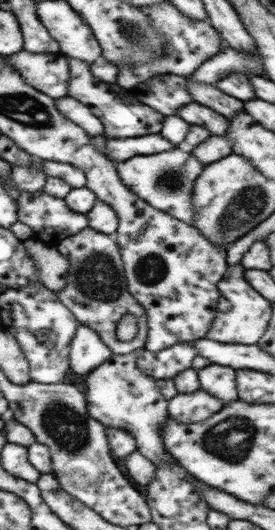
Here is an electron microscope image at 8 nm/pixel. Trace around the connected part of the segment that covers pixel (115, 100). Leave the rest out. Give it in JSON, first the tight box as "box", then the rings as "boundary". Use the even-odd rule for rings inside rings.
{"box":[67,58,163,138],"boundary":[[[67,58],[69,64],[69,83],[67,96],[78,99],[83,105],[91,108],[91,111],[105,125],[102,135],[107,138],[143,137],[143,135],[159,134],[163,127],[163,115],[157,113],[151,107],[145,107],[137,101],[125,101],[121,95],[117,95],[120,89],[111,83],[105,83],[91,73],[89,64],[80,59]]]}

